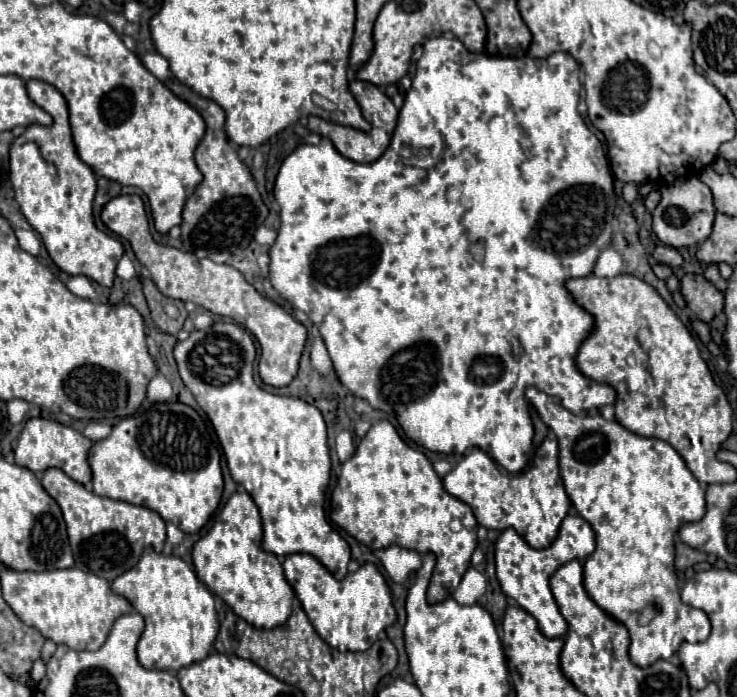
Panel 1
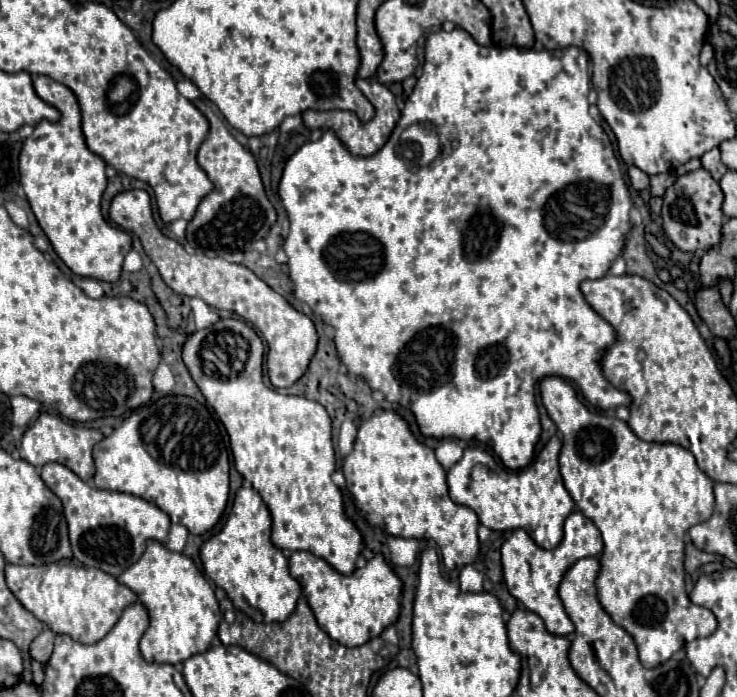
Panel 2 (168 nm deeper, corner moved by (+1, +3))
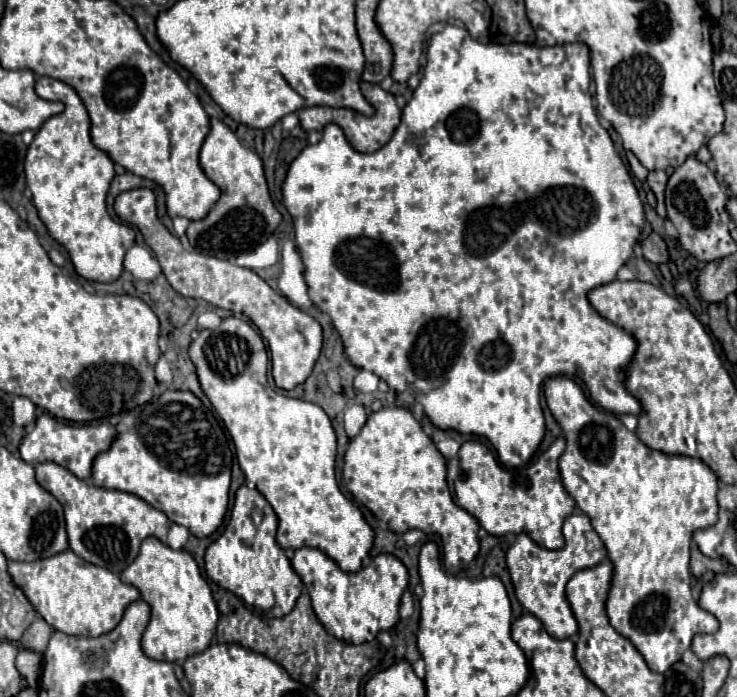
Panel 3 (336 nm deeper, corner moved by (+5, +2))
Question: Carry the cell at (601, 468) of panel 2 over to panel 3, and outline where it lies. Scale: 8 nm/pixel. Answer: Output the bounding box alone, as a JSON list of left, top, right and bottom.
[544,376,718,672]

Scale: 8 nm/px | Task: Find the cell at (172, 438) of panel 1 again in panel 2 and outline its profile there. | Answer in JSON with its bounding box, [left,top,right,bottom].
[94,395,228,535]

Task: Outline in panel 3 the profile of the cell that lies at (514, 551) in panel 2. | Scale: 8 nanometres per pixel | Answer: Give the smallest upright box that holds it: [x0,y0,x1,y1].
[506,514,606,638]

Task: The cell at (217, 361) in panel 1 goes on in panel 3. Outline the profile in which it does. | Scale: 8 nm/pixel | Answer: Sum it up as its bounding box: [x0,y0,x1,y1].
[190,316,374,572]

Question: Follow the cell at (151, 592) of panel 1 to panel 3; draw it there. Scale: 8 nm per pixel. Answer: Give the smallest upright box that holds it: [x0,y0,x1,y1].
[122,536,218,664]

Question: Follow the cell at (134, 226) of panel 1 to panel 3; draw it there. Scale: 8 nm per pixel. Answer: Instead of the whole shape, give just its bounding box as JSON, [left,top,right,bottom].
[114,188,322,390]

